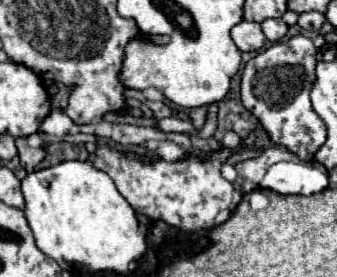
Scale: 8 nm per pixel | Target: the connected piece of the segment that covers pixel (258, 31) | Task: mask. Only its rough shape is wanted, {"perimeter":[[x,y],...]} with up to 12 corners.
{"perimeter":[[242,20],[232,28],[232,40],[242,52],[266,44],[260,24]]}

